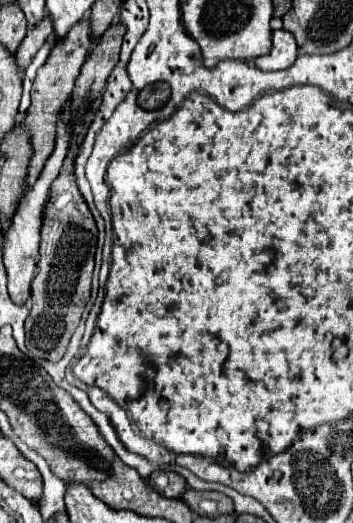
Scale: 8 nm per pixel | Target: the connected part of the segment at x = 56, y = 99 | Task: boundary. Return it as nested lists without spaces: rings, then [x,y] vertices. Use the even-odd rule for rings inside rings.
[[[83,19],[81,23],[77,23],[67,33],[65,39],[61,39],[53,47],[47,63],[37,71],[37,77],[35,77],[33,89],[31,89],[31,107],[27,109],[25,119],[23,119],[23,129],[31,133],[31,147],[33,147],[33,155],[31,155],[29,167],[27,167],[27,187],[31,187],[39,179],[41,167],[45,165],[49,155],[53,153],[55,137],[57,137],[57,131],[55,131],[57,129],[57,121],[59,121],[59,115],[63,113],[63,109],[67,107],[67,103],[71,99],[71,93],[73,93],[73,87],[75,87],[75,79],[79,75],[81,65],[87,59],[89,45],[91,45],[89,19]]]

